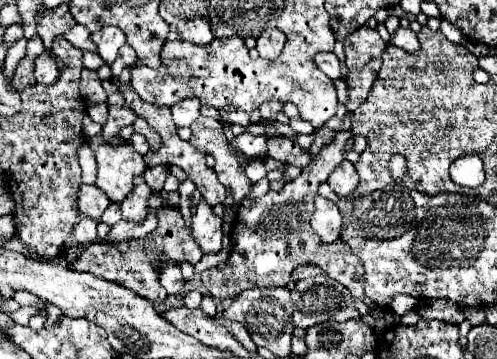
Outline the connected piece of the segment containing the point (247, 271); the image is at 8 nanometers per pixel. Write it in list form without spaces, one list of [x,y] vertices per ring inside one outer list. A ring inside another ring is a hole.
[[[338,131],[336,137],[328,145],[324,145],[316,157],[312,157],[310,165],[304,167],[300,177],[286,183],[282,191],[278,191],[276,195],[268,193],[262,199],[244,199],[240,203],[231,232],[233,251],[228,265],[224,265],[222,269],[212,267],[202,273],[202,283],[212,297],[234,299],[242,291],[252,287],[286,287],[286,283],[290,281],[290,273],[298,265],[312,263],[322,267],[326,275],[348,287],[356,299],[364,299],[364,267],[360,259],[342,239],[338,239],[336,243],[324,243],[310,227],[318,185],[326,181],[334,167],[344,161],[346,145],[352,139],[352,131]]]

